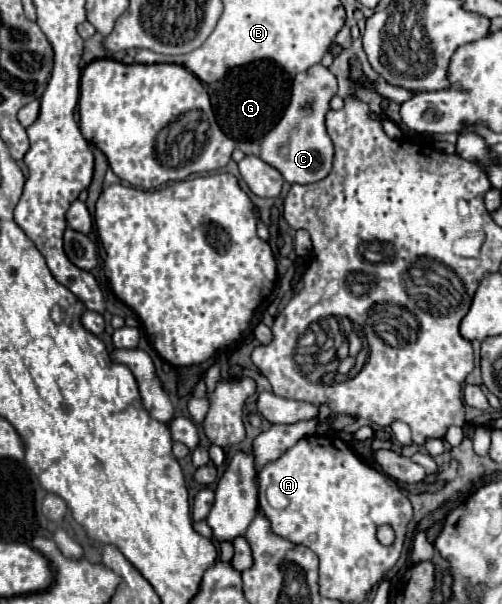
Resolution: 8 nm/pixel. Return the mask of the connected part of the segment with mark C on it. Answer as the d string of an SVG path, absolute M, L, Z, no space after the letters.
M321 63L295 75L289 107L285 109L281 121L261 139L261 153L259 153L259 157L267 165L275 167L287 183L309 185L329 175L333 161L333 141L325 129L325 115L329 111L329 101L335 93L337 93L337 79Z

